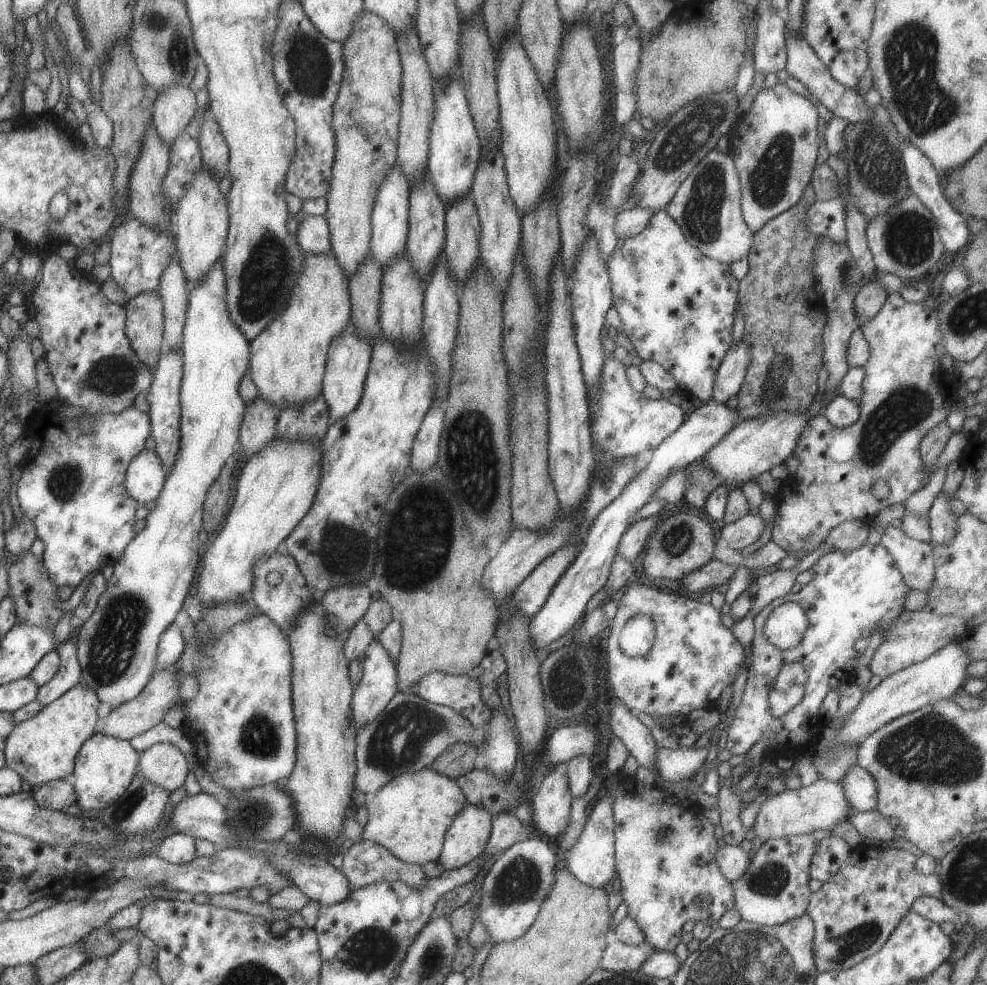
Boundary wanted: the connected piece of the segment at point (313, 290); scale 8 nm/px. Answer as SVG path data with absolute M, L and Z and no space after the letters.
M329 248L327 254L304 254L301 272L295 278L291 288L287 306L281 316L277 316L269 326L251 341L249 341L249 376L257 386L258 396L283 408L297 408L303 402L311 402L319 392L322 392L322 378L327 360L329 344L349 326L351 318L350 296L348 293L348 279L337 264L333 250Z

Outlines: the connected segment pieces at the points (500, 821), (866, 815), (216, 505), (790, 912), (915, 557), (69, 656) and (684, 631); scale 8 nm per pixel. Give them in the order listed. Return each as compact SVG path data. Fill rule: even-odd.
M501 812L492 818L489 836L479 858L499 854L508 846L529 837L530 833L523 828L523 824L515 818L514 813Z
M849 810L847 822L864 838L875 841L895 840L893 826L887 818L883 818L877 811Z
M221 469L221 474L207 488L207 494L203 500L202 530L211 532L211 535L216 533L215 530L221 530L221 526L223 526L227 500L231 494L231 482L233 482L231 470Z
M790 835L763 841L751 854L747 870L735 882L731 882L733 908L741 921L775 926L806 912L812 893L807 885L810 879L808 867L815 848L817 841L811 835Z
M889 524L880 537L880 545L890 552L903 582L909 589L929 592L935 578L933 548L930 542L909 538L899 527Z
M72 638L63 640L56 647L59 655L59 668L49 682L38 686L37 689L36 698L43 704L43 707L79 684L81 670L75 656L76 648L77 642Z
M630 581L623 588L616 613L607 636L607 670L613 698L630 711L651 716L655 722L671 716L686 718L697 709L710 709L719 693L732 684L741 667L751 664L751 646L744 647L731 631L721 624L721 616L709 603L700 603L685 596L668 594L666 590ZM635 614L646 614L655 626L655 638L647 654L625 656L618 640L622 623Z

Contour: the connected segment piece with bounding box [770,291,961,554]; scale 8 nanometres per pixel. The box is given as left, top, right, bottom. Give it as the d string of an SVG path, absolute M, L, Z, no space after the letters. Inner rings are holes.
M899 293L887 294L879 312L859 326L863 338L870 346L870 355L865 363L865 378L862 382L860 415L853 424L835 427L821 413L811 417L797 440L792 453L799 466L793 472L793 485L783 486L777 501L777 518L773 521L770 539L787 552L812 552L831 528L845 521L871 522L879 510L901 504L909 494L923 488L929 482L931 472L923 468L919 456L919 443L935 424L945 421L950 406L958 399L957 389L961 380L955 374L954 359L943 348L939 332L937 309L939 299L927 296L923 302L905 302ZM883 480L889 486L885 498L878 500L871 494L871 486Z

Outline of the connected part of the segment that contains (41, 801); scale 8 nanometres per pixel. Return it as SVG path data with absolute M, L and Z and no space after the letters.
M65 779L47 782L32 793L37 806L50 811L64 811L76 802L73 785Z

